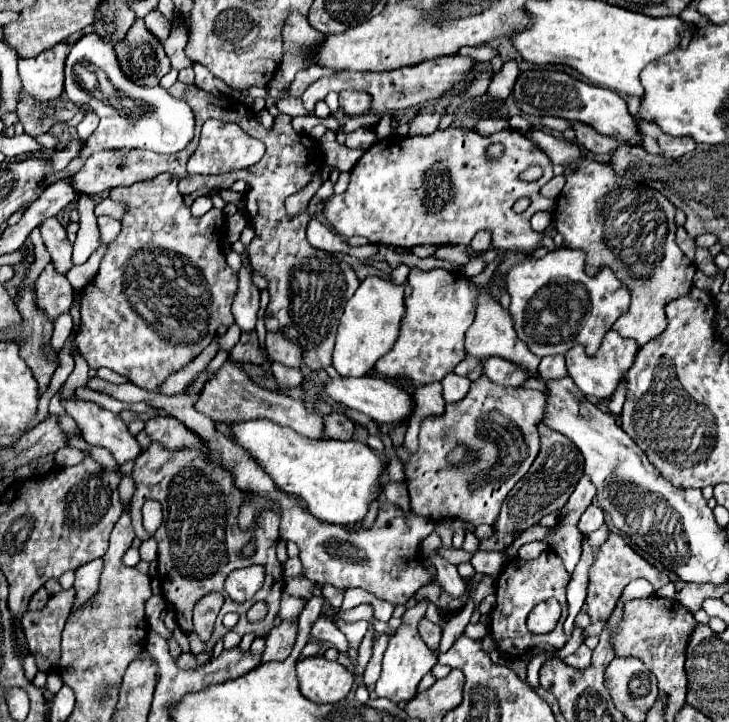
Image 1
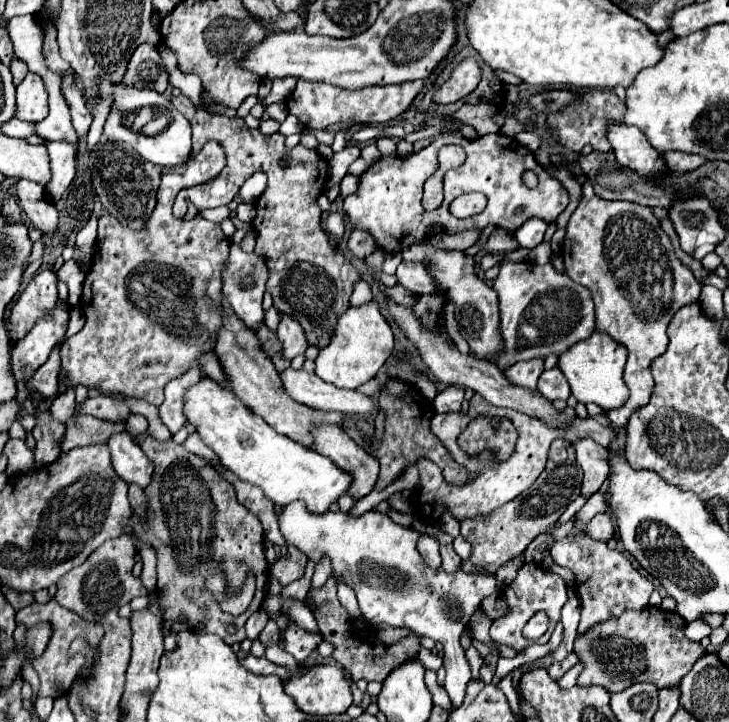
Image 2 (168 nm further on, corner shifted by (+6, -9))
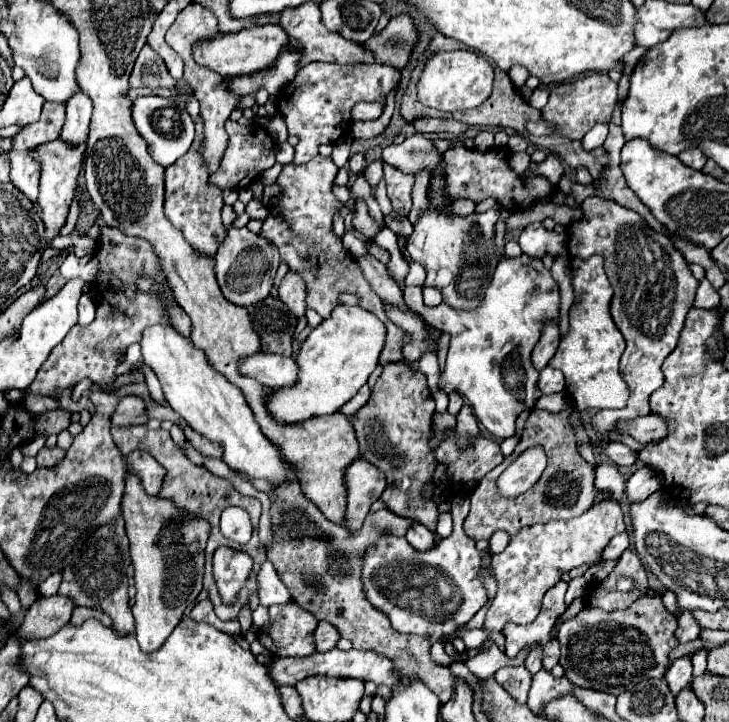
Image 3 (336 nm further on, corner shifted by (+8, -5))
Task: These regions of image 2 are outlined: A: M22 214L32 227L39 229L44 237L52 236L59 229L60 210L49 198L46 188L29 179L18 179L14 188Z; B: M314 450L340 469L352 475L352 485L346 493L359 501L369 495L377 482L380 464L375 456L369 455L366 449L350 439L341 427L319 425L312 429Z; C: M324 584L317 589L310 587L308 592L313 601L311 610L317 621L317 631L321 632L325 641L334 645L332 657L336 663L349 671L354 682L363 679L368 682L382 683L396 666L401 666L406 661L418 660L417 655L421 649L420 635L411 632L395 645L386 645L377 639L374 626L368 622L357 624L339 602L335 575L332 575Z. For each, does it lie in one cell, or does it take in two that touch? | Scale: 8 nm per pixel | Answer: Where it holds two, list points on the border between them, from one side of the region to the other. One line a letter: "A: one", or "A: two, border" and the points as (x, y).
A: one
B: one
C: one

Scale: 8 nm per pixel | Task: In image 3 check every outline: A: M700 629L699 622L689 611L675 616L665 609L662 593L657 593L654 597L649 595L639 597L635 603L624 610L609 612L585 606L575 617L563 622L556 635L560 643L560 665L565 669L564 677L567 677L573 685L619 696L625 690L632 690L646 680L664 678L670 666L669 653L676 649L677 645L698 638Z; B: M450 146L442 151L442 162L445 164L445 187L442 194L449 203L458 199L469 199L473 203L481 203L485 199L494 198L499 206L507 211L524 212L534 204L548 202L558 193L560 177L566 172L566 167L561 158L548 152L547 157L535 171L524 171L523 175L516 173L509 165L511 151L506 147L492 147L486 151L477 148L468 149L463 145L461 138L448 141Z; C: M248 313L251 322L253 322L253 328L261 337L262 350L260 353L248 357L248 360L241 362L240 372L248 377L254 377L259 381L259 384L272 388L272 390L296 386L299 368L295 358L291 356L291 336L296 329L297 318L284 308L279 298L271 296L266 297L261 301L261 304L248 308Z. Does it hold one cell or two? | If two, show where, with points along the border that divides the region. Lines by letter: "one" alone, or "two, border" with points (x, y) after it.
A: two, border (678, 616), (676, 618), (677, 627), (674, 630), (674, 636), (680, 643)
B: two, border (523, 175), (529, 173), (542, 174), (557, 184)
C: two, border (262, 349), (264, 352), (290, 356)

